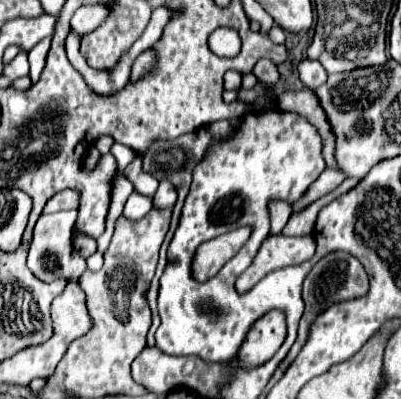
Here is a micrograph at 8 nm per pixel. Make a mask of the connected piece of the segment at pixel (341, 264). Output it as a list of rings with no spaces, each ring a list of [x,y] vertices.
[[[334,251],[334,253],[328,253],[326,257],[322,257],[310,271],[306,283],[304,283],[304,303],[306,303],[306,311],[302,315],[302,325],[300,325],[300,331],[298,331],[298,339],[296,343],[292,345],[290,353],[286,355],[286,369],[288,365],[294,361],[294,357],[298,355],[300,347],[306,343],[306,337],[308,337],[308,327],[310,323],[316,319],[318,313],[322,313],[326,307],[330,307],[332,303],[338,303],[338,301],[344,301],[344,299],[354,299],[354,297],[360,297],[368,291],[368,277],[366,277],[366,271],[362,267],[362,263],[358,259],[354,259],[352,255],[344,253],[344,251]]]

